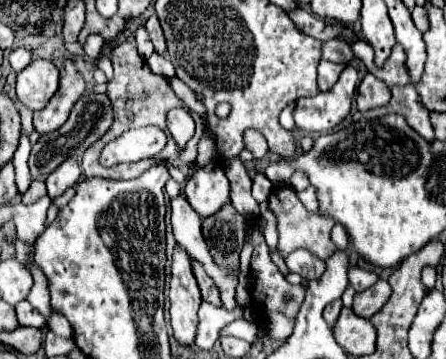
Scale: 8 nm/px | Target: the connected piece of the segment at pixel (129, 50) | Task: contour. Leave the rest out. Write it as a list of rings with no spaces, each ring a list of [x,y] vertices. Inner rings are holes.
[[[130,36],[128,40],[124,40],[118,46],[112,46],[112,66],[114,66],[114,78],[108,82],[108,90],[106,96],[112,102],[112,110],[114,110],[114,124],[112,128],[100,138],[96,140],[92,146],[88,146],[88,150],[84,152],[82,158],[82,170],[86,172],[86,176],[102,176],[104,170],[98,162],[102,148],[118,138],[120,134],[124,134],[128,128],[136,128],[136,126],[160,126],[166,128],[166,112],[170,108],[178,108],[184,106],[184,102],[174,94],[172,86],[170,86],[170,78],[164,74],[154,74],[150,70],[150,66],[146,64],[146,60],[138,54],[136,50],[136,40]]]

